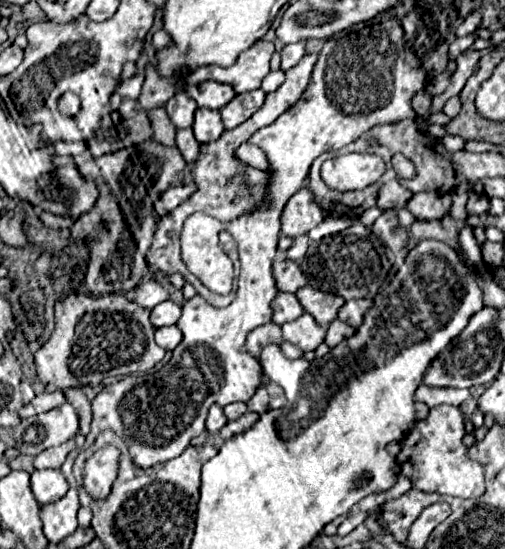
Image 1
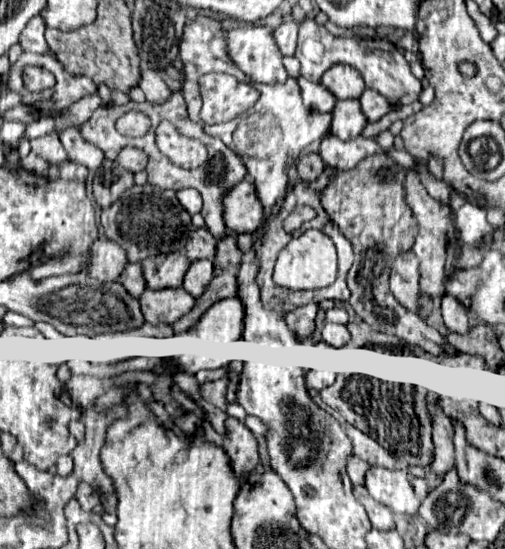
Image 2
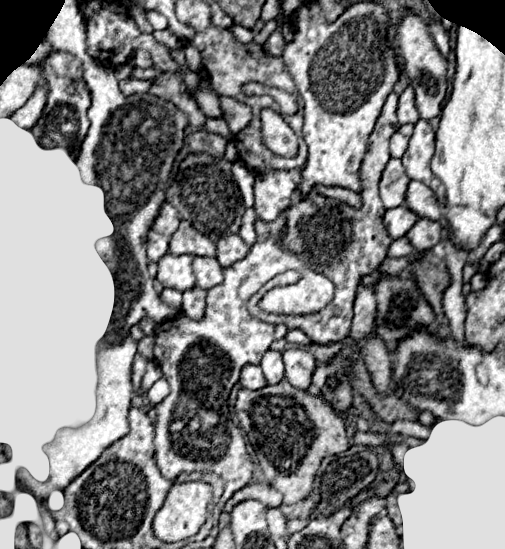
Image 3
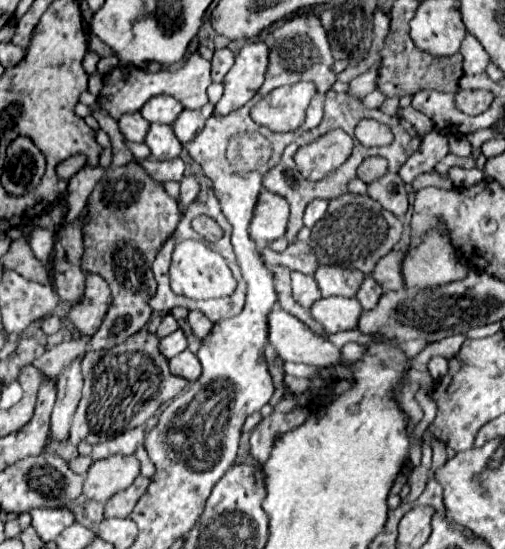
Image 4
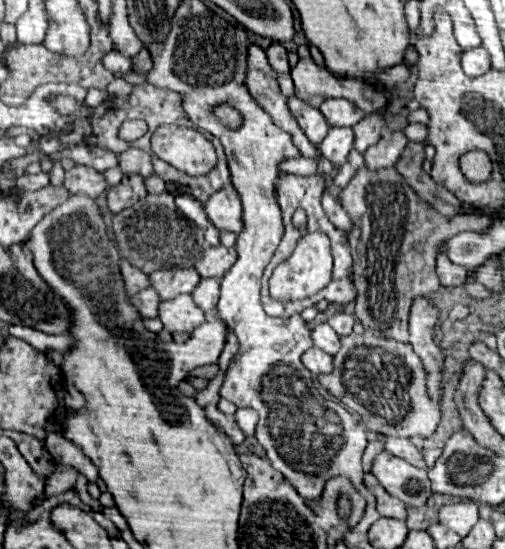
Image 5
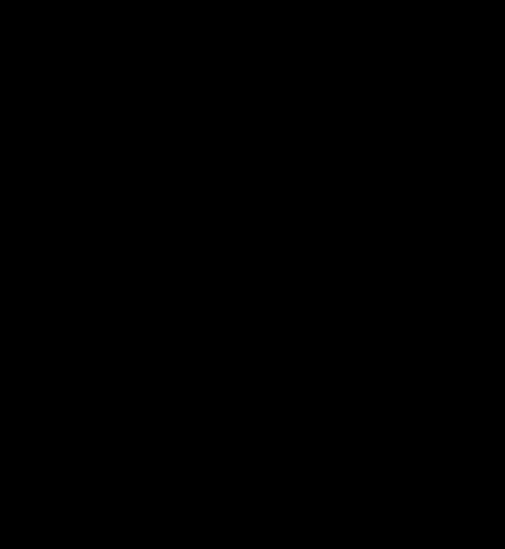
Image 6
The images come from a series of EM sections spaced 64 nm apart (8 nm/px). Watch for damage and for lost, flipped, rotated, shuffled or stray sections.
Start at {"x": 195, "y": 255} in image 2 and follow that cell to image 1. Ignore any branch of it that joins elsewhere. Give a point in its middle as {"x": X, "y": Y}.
{"x": 289, "y": 277}

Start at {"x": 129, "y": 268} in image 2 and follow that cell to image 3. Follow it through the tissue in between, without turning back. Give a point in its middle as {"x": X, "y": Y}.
{"x": 157, "y": 245}

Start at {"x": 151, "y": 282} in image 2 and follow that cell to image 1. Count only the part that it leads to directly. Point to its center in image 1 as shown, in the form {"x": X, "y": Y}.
{"x": 324, "y": 307}

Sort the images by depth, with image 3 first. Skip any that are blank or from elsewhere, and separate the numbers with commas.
3, 1, 5, 4, 2

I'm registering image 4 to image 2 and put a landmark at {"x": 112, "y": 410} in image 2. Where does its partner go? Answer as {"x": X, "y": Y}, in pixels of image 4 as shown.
{"x": 391, "y": 398}

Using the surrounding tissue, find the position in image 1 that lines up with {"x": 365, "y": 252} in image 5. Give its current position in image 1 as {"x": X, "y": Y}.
{"x": 150, "y": 221}

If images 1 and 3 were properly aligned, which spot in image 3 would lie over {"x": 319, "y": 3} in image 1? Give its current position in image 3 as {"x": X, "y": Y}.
{"x": 430, "y": 59}

